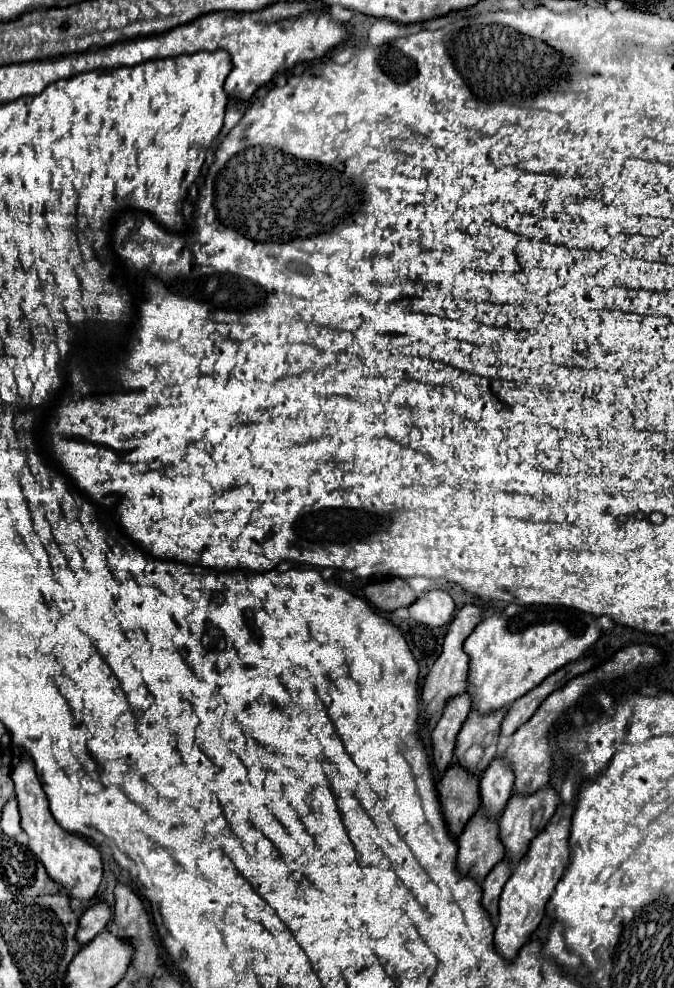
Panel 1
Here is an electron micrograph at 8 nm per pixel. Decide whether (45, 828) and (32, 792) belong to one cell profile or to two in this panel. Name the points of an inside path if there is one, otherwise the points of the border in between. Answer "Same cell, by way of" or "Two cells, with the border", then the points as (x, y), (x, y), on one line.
Same cell, by way of (41, 829), (39, 797)

